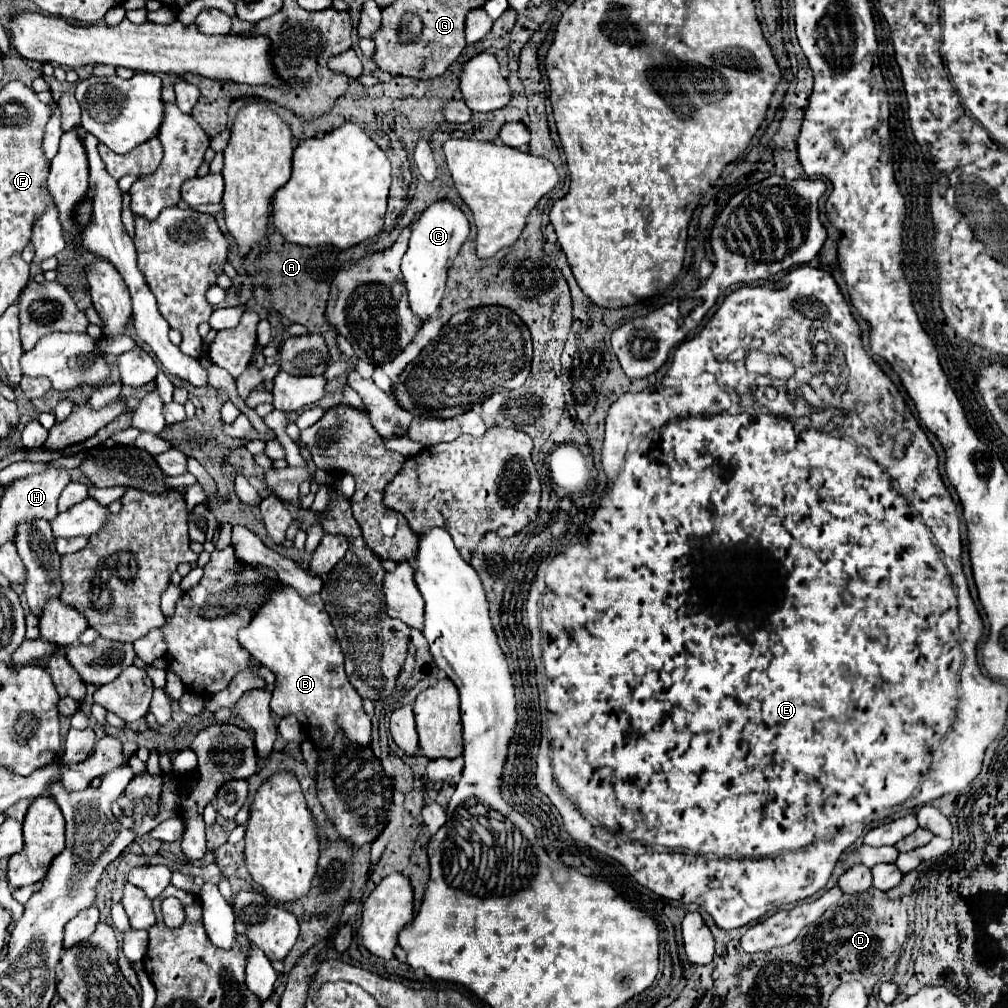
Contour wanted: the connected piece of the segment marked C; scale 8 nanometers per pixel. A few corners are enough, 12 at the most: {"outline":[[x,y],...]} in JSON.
{"outline":[[449,199],[413,227],[401,271],[421,319],[439,307],[447,271],[467,241]]}

